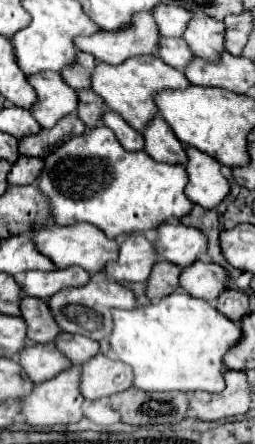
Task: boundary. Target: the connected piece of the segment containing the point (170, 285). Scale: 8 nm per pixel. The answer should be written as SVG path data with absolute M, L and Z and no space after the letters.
M168 261L156 263L152 269L152 275L148 279L148 289L146 289L148 299L152 299L152 301L162 299L162 297L170 295L172 291L178 291L180 289L180 283L178 283L180 271L182 269L174 263L168 263Z

